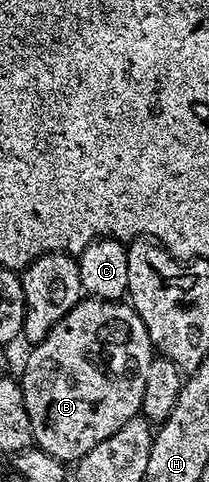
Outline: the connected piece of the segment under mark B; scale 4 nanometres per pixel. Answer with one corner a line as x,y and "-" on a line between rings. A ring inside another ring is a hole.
84,297
53,326
53,332
49,332
43,342
34,343
30,350
31,355
23,366
21,385
34,445
60,462
78,463
80,458
97,448
101,440
109,440
113,432
142,411
145,376
149,376
153,347
141,316
137,316
126,301
106,302

